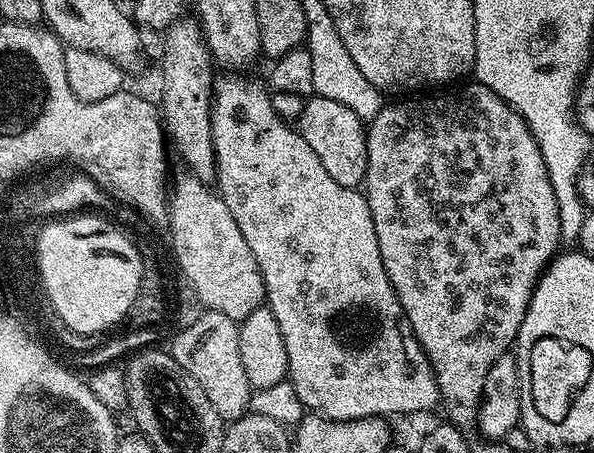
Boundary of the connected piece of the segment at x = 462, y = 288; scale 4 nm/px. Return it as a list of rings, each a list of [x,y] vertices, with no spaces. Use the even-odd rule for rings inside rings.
[[[479,83],[471,84],[456,87],[461,89],[453,88],[451,91],[436,91],[431,95],[412,95],[407,99],[396,99],[393,100],[396,101],[393,105],[392,102],[385,104],[366,129],[366,176],[362,186],[374,219],[374,235],[378,235],[378,251],[382,251],[382,267],[386,267],[386,275],[398,295],[403,320],[410,323],[422,351],[432,365],[440,388],[442,409],[448,412],[447,420],[456,428],[465,431],[477,428],[476,416],[480,413],[482,386],[486,383],[486,374],[490,372],[490,367],[494,367],[494,363],[498,363],[503,353],[513,348],[518,331],[522,327],[522,319],[526,319],[532,292],[536,290],[536,284],[552,258],[557,256],[562,240],[558,199],[550,175],[546,171],[542,151],[530,127],[524,122],[522,115],[518,115],[518,111],[514,111],[502,98],[494,95],[494,91]]]

